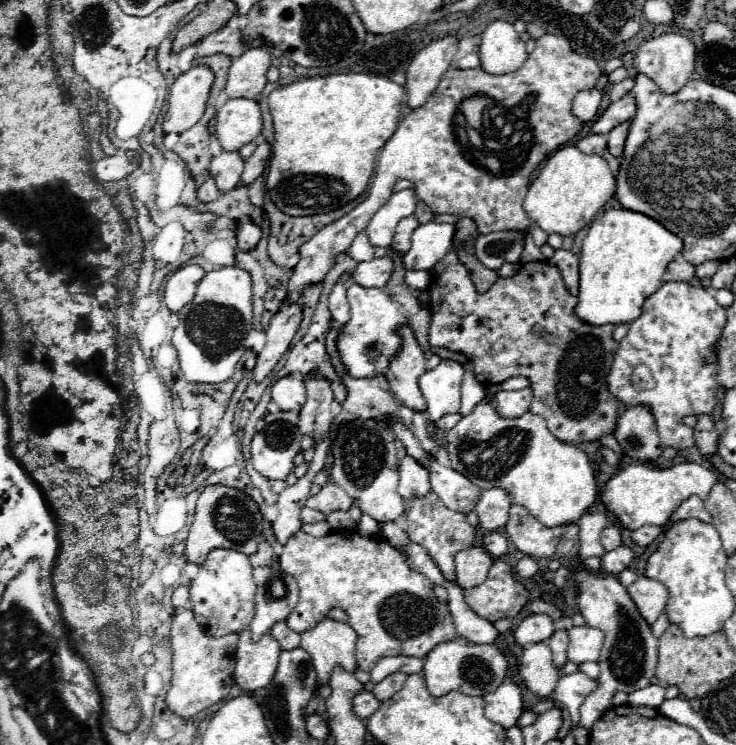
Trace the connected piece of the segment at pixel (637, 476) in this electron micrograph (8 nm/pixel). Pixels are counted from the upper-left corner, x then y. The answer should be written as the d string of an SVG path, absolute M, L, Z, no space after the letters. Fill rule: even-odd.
M631 463L605 483L599 499L619 517L625 529L635 531L643 525L663 525L677 509L677 503L689 499L691 495L705 499L715 483L719 483L717 473L699 463L679 463L667 469L659 469L647 463Z

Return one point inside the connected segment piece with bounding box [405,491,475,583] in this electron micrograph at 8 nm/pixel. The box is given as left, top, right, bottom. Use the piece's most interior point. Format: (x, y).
(443, 532)

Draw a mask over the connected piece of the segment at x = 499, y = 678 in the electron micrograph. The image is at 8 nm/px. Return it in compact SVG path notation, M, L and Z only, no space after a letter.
M445 641L439 643L427 655L423 677L431 695L441 697L449 691L461 691L465 695L487 695L493 693L507 677L507 659L495 645L477 645L467 641Z

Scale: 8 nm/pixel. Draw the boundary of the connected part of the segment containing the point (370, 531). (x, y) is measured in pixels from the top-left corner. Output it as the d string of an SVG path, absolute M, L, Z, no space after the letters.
M363 515L359 525L357 525L357 533L363 537L373 537L377 533L377 529L379 529L379 523L369 515Z

